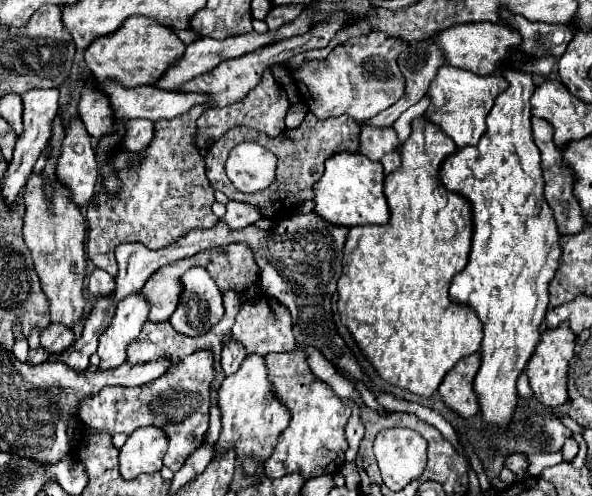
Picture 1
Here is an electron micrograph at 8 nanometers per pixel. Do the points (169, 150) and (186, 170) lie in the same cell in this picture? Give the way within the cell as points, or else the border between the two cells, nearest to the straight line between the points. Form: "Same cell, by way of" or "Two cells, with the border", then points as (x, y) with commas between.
Same cell, by way of (171, 163)

